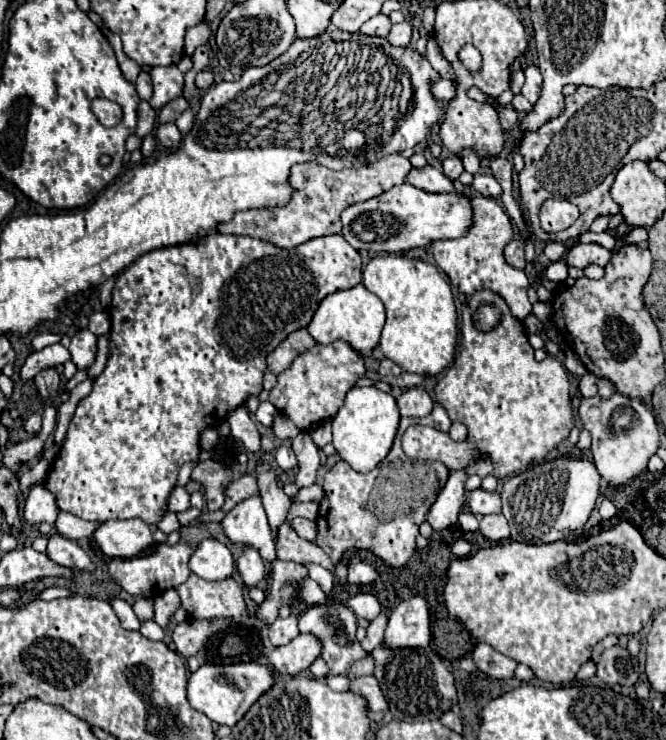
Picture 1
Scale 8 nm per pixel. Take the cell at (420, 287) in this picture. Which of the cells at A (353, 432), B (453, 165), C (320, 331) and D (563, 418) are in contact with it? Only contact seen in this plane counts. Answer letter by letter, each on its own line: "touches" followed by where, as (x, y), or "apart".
A: apart
B: apart
C: touches (383, 306)
D: touches (457, 350)

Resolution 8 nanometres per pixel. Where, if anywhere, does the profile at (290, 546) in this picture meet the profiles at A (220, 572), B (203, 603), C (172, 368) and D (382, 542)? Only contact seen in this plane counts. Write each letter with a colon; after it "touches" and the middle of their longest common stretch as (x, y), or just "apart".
A: apart
B: apart
C: apart
D: touches (324, 552)

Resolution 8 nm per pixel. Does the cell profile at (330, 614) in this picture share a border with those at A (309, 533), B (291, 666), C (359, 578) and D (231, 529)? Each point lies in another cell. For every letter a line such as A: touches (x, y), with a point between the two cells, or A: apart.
A: apart
B: touches (316, 637)
C: apart
D: apart

